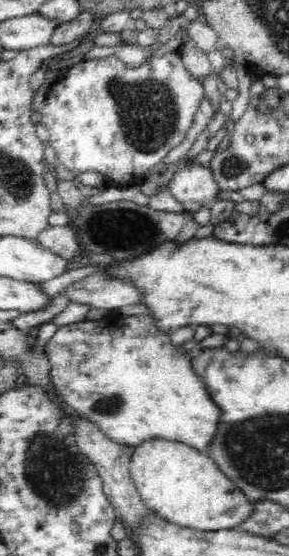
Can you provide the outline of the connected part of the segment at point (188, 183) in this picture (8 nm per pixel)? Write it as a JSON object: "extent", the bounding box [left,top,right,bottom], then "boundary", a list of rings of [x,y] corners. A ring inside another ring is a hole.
{"extent":[168,163,220,207],"boundary":[[[193,163],[178,170],[168,183],[170,193],[185,204],[200,202],[207,207],[212,206],[218,199],[220,185],[216,183],[212,169]]]}

